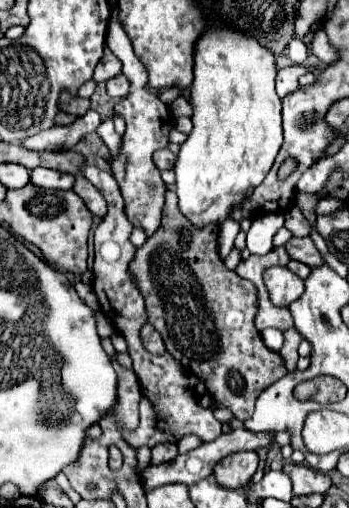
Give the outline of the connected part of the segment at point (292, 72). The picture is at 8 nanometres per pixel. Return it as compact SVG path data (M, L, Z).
M298 65L279 70L275 83L278 96L283 99L287 94L295 91L300 87L298 82L300 76L310 71L313 73L314 70L315 67L306 68Z

